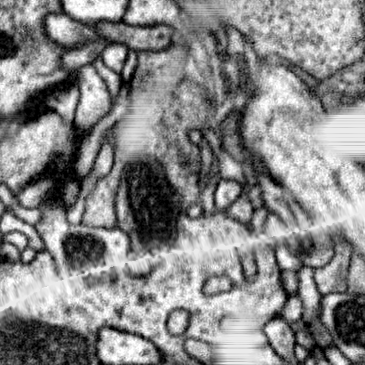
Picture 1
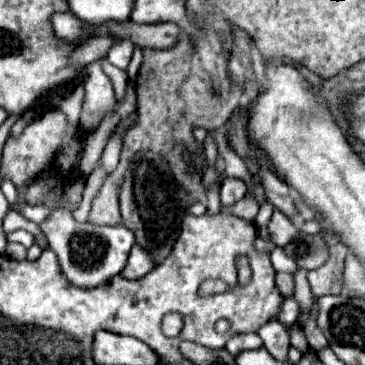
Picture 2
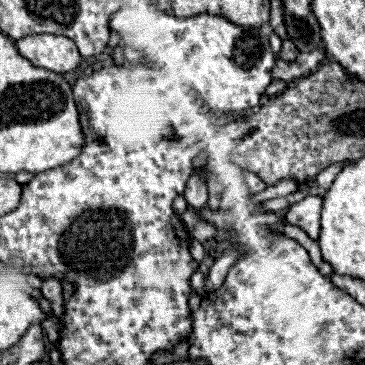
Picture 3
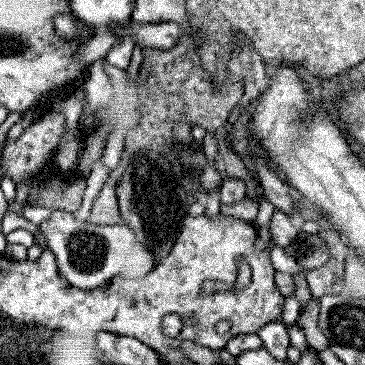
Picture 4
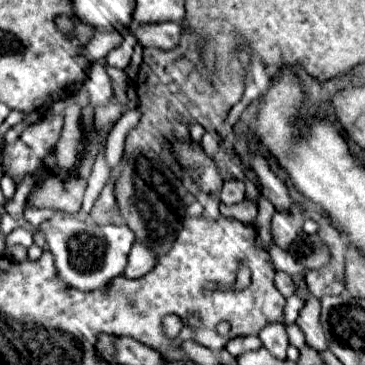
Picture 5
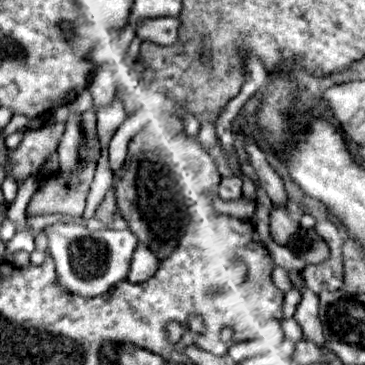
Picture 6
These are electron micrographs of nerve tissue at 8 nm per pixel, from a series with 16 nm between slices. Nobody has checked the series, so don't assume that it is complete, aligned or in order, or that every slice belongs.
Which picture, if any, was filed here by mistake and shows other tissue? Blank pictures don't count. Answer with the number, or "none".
3

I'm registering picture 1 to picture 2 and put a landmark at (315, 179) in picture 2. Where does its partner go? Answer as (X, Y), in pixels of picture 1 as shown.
(310, 181)

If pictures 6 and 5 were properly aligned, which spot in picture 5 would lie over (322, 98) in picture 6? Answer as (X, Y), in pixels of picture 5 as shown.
(324, 103)

